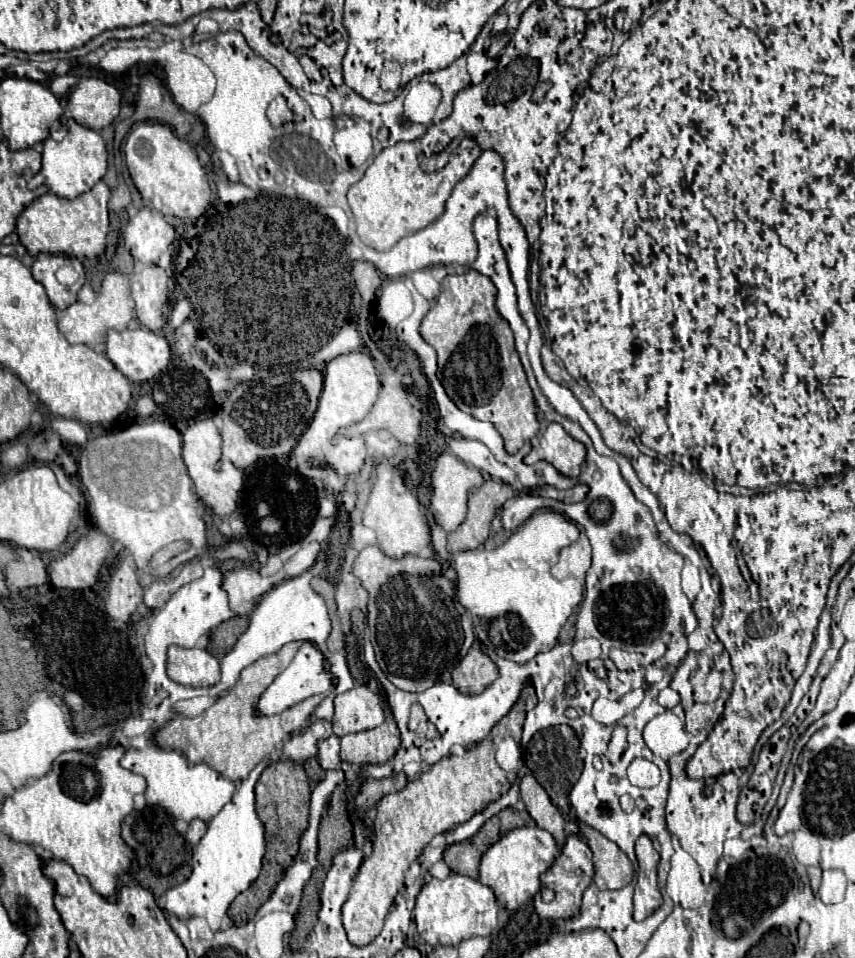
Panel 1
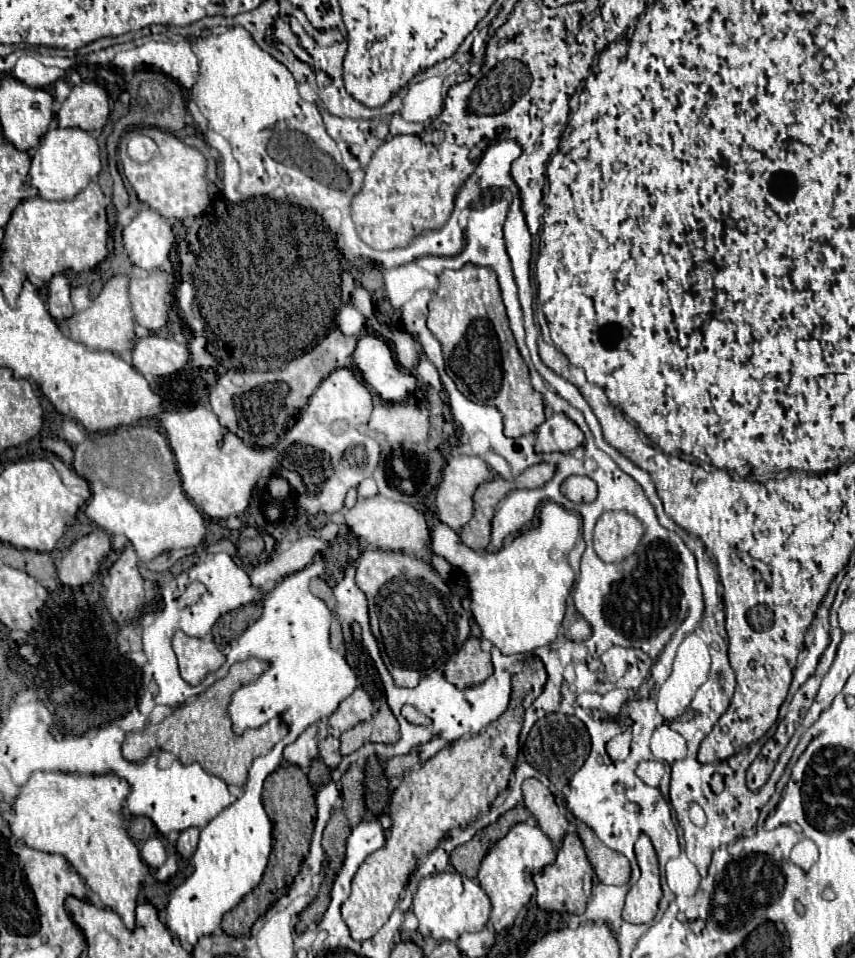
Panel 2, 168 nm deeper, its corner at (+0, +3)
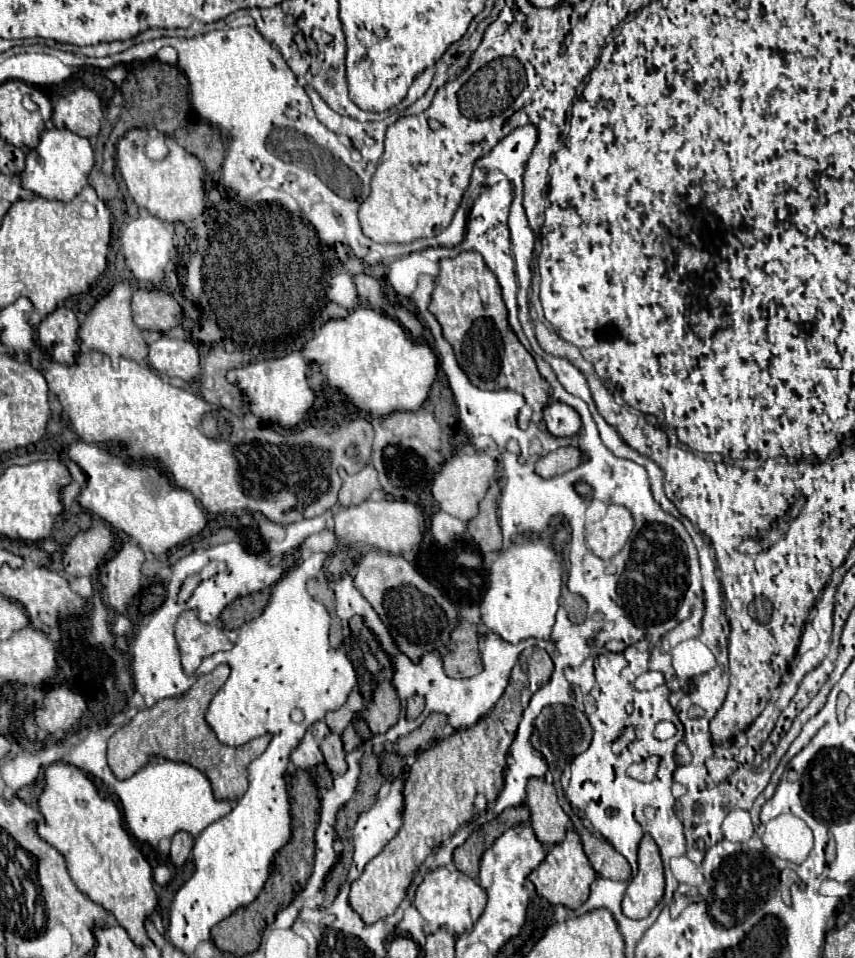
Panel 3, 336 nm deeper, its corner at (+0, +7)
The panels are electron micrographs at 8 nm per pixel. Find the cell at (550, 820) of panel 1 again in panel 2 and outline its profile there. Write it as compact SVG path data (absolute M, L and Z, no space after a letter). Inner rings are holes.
M527 779L523 781L523 799L525 807L537 819L539 829L553 841L553 847L559 847L567 833L569 821L559 811L551 791L539 779Z

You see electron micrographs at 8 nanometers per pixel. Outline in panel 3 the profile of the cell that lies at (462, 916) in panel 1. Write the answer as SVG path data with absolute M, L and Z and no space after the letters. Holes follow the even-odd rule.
M439 867L435 871L429 871L425 875L425 879L421 881L421 885L417 887L413 905L417 907L417 911L421 913L421 917L425 919L425 933L431 935L437 929L445 927L449 933L453 935L461 935L473 929L473 925L477 923L477 919L481 917L483 909L487 903L487 893L483 887L479 887L471 877L463 875L457 869L447 869L447 867Z

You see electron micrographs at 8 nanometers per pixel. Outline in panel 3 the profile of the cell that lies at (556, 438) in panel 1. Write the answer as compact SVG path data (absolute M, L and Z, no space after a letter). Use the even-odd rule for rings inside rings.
M551 403L543 409L543 421L553 437L573 437L581 429L579 413L565 403Z

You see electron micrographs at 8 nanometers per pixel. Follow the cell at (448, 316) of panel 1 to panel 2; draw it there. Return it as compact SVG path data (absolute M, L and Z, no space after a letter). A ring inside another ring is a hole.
M463 265L457 271L451 271L451 269L443 271L439 275L439 289L435 291L433 299L429 301L427 327L443 345L447 373L457 383L457 389L475 403L495 405L503 413L507 437L521 437L521 435L533 433L545 421L543 395L537 393L531 385L529 369L527 369L525 361L521 359L517 345L515 345L515 339L513 339L513 333L509 329L509 321L507 321L505 305L501 301L497 275L489 267Z

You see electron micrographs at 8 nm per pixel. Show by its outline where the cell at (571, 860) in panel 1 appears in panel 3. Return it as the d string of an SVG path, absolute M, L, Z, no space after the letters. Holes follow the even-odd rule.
M573 829L567 831L567 839L563 843L557 843L553 847L553 851L547 853L545 861L529 875L539 897L545 897L551 905L565 905L569 909L579 909L587 901L589 885L593 883L595 877L597 877L597 873L591 867L589 859L585 857L581 839Z

